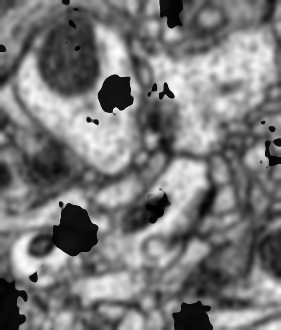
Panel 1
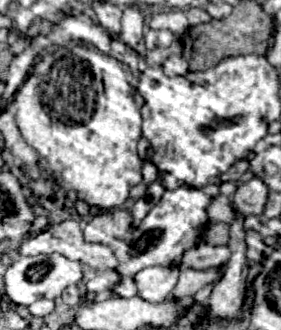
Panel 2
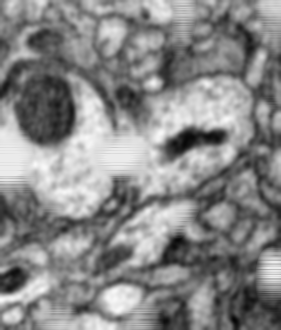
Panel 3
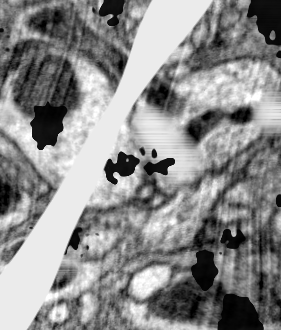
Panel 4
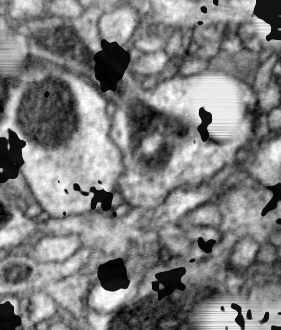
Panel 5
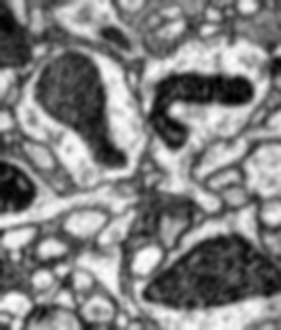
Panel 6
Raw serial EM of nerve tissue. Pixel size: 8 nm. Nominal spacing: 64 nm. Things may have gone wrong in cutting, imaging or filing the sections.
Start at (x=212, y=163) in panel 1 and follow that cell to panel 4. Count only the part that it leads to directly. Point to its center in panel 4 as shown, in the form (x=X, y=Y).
(x=224, y=214)

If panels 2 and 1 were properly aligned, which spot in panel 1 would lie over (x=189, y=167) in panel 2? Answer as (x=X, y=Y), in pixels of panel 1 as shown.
(x=192, y=135)

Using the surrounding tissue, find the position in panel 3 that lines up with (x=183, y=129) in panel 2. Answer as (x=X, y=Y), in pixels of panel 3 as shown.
(x=157, y=146)

